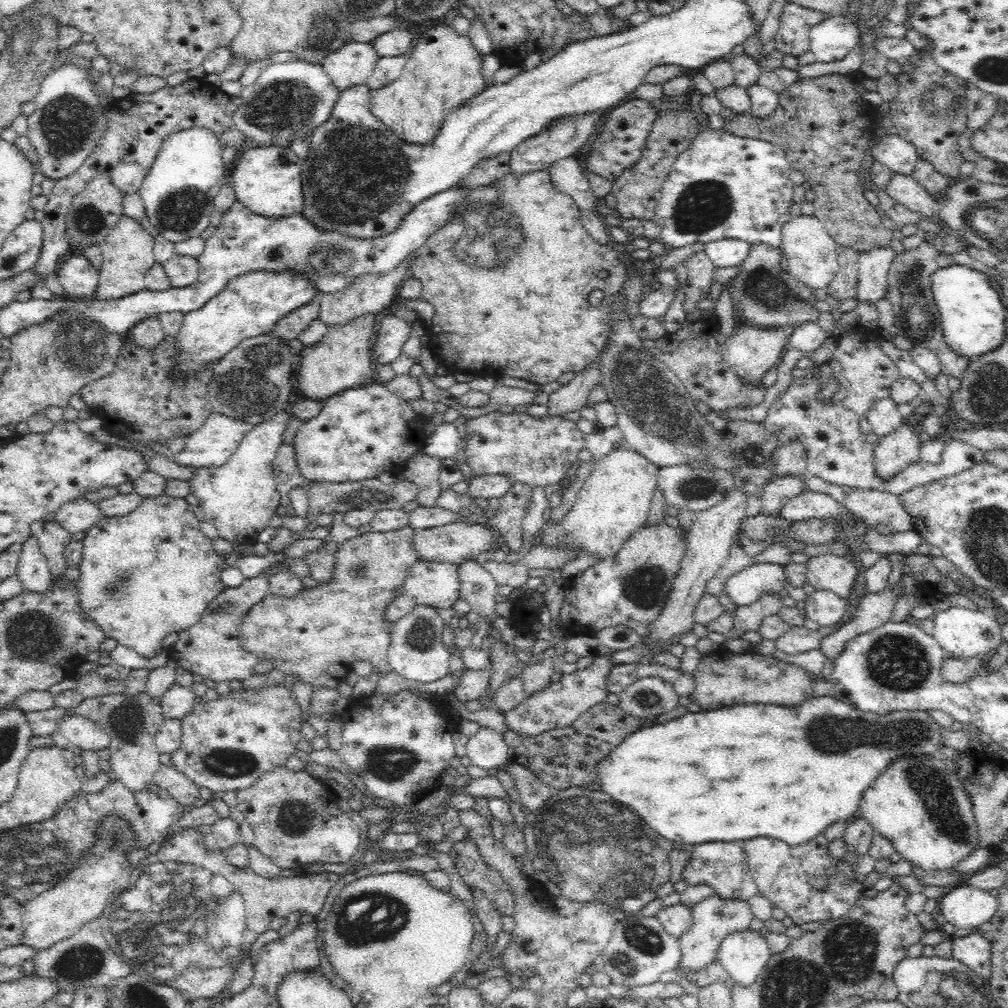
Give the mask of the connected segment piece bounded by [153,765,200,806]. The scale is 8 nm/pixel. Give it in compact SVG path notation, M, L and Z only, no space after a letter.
M160 765L158 772L154 774L153 781L164 791L168 791L180 805L193 804L196 798L200 798L199 787L184 773L178 772L172 765Z

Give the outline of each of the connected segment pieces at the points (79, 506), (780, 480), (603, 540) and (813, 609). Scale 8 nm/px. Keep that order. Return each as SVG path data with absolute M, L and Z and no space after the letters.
M80 497L63 504L52 517L70 534L76 534L91 529L101 519L102 514L96 503Z
M786 475L774 477L764 484L763 492L759 495L762 505L760 514L779 516L779 510L795 496L803 493L805 475Z
M612 449L612 452L603 456L592 466L590 475L577 493L575 503L560 524L554 524L550 520L544 522L541 530L536 532L537 541L532 543L532 546L550 545L550 547L559 547L572 543L574 547L582 549L583 554L594 555L600 559L614 556L633 533L643 527L646 522L652 495L657 489L656 475L659 469L645 456L632 449Z
M816 590L807 596L804 615L821 626L832 627L845 616L846 602L830 590Z

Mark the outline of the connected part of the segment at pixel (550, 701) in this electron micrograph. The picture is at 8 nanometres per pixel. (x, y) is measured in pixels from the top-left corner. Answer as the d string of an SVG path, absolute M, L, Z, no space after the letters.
M596 653L593 655L592 666L576 669L573 673L562 673L559 681L548 684L540 692L526 696L524 700L504 713L506 723L512 732L518 736L538 736L551 729L565 728L572 725L581 715L584 715L592 706L606 701L608 694L606 678L614 664L608 658L602 658Z

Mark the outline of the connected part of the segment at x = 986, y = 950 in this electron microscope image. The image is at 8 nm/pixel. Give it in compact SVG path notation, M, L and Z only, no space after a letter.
M973 930L964 937L951 939L953 941L953 958L962 961L964 965L988 982L991 977L992 945L986 940L986 937Z

